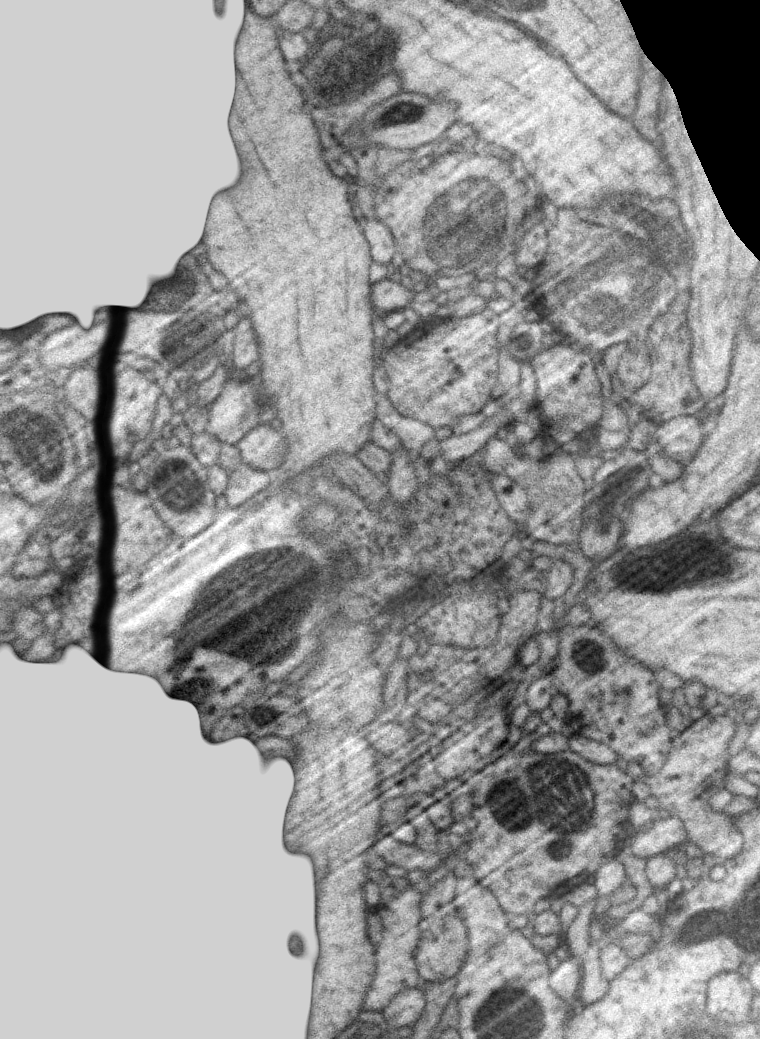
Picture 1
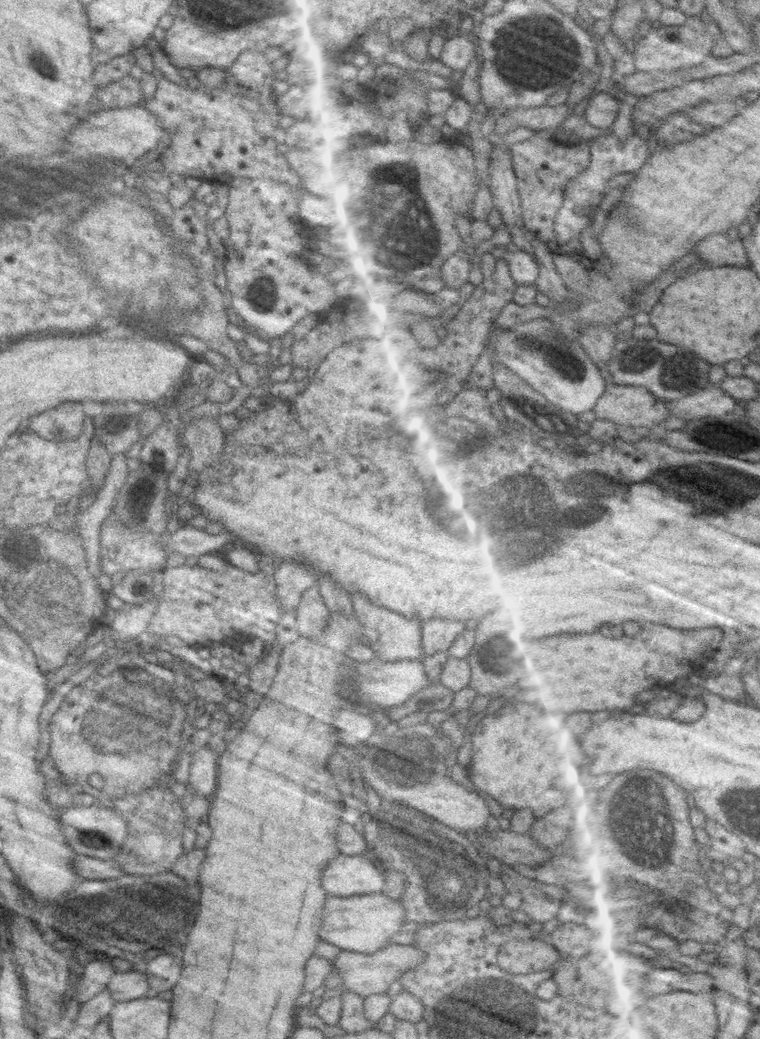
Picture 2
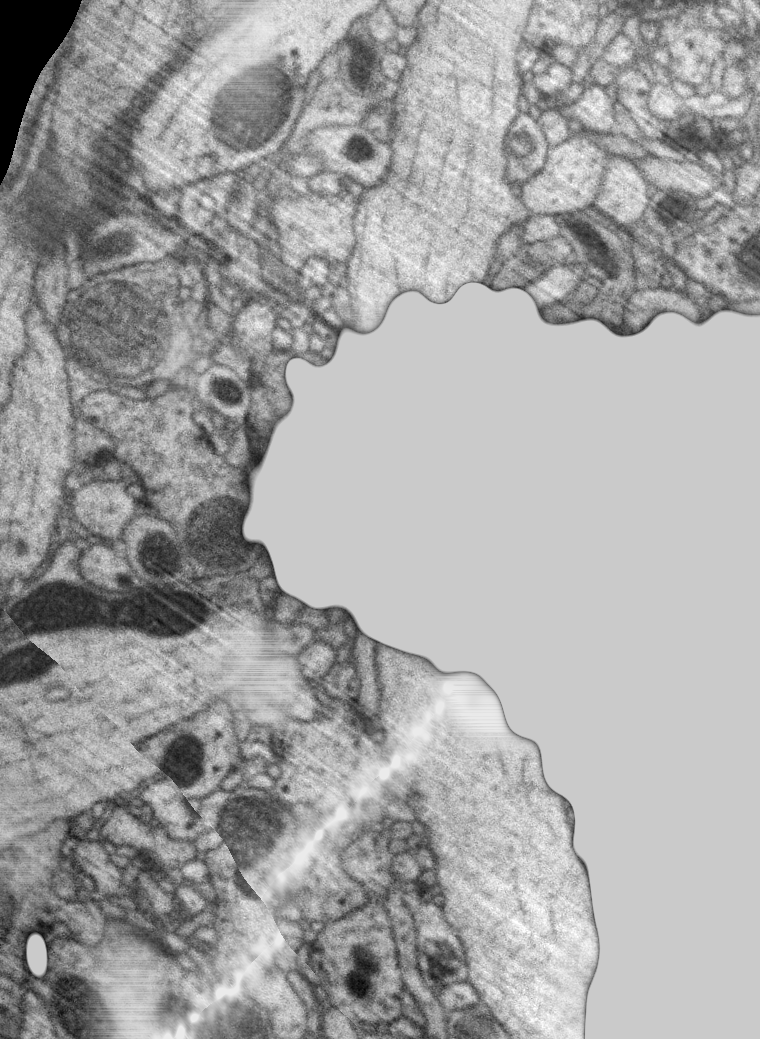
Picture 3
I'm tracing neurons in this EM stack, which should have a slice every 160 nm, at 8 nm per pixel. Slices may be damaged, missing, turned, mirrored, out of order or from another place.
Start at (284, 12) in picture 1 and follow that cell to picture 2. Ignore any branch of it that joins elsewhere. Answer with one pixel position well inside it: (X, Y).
(129, 986)

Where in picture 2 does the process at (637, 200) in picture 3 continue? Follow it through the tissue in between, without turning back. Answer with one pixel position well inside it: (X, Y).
(365, 923)

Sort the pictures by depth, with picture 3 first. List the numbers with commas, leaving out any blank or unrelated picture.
3, 1, 2

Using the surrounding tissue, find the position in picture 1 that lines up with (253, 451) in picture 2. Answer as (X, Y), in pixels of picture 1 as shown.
(508, 517)

